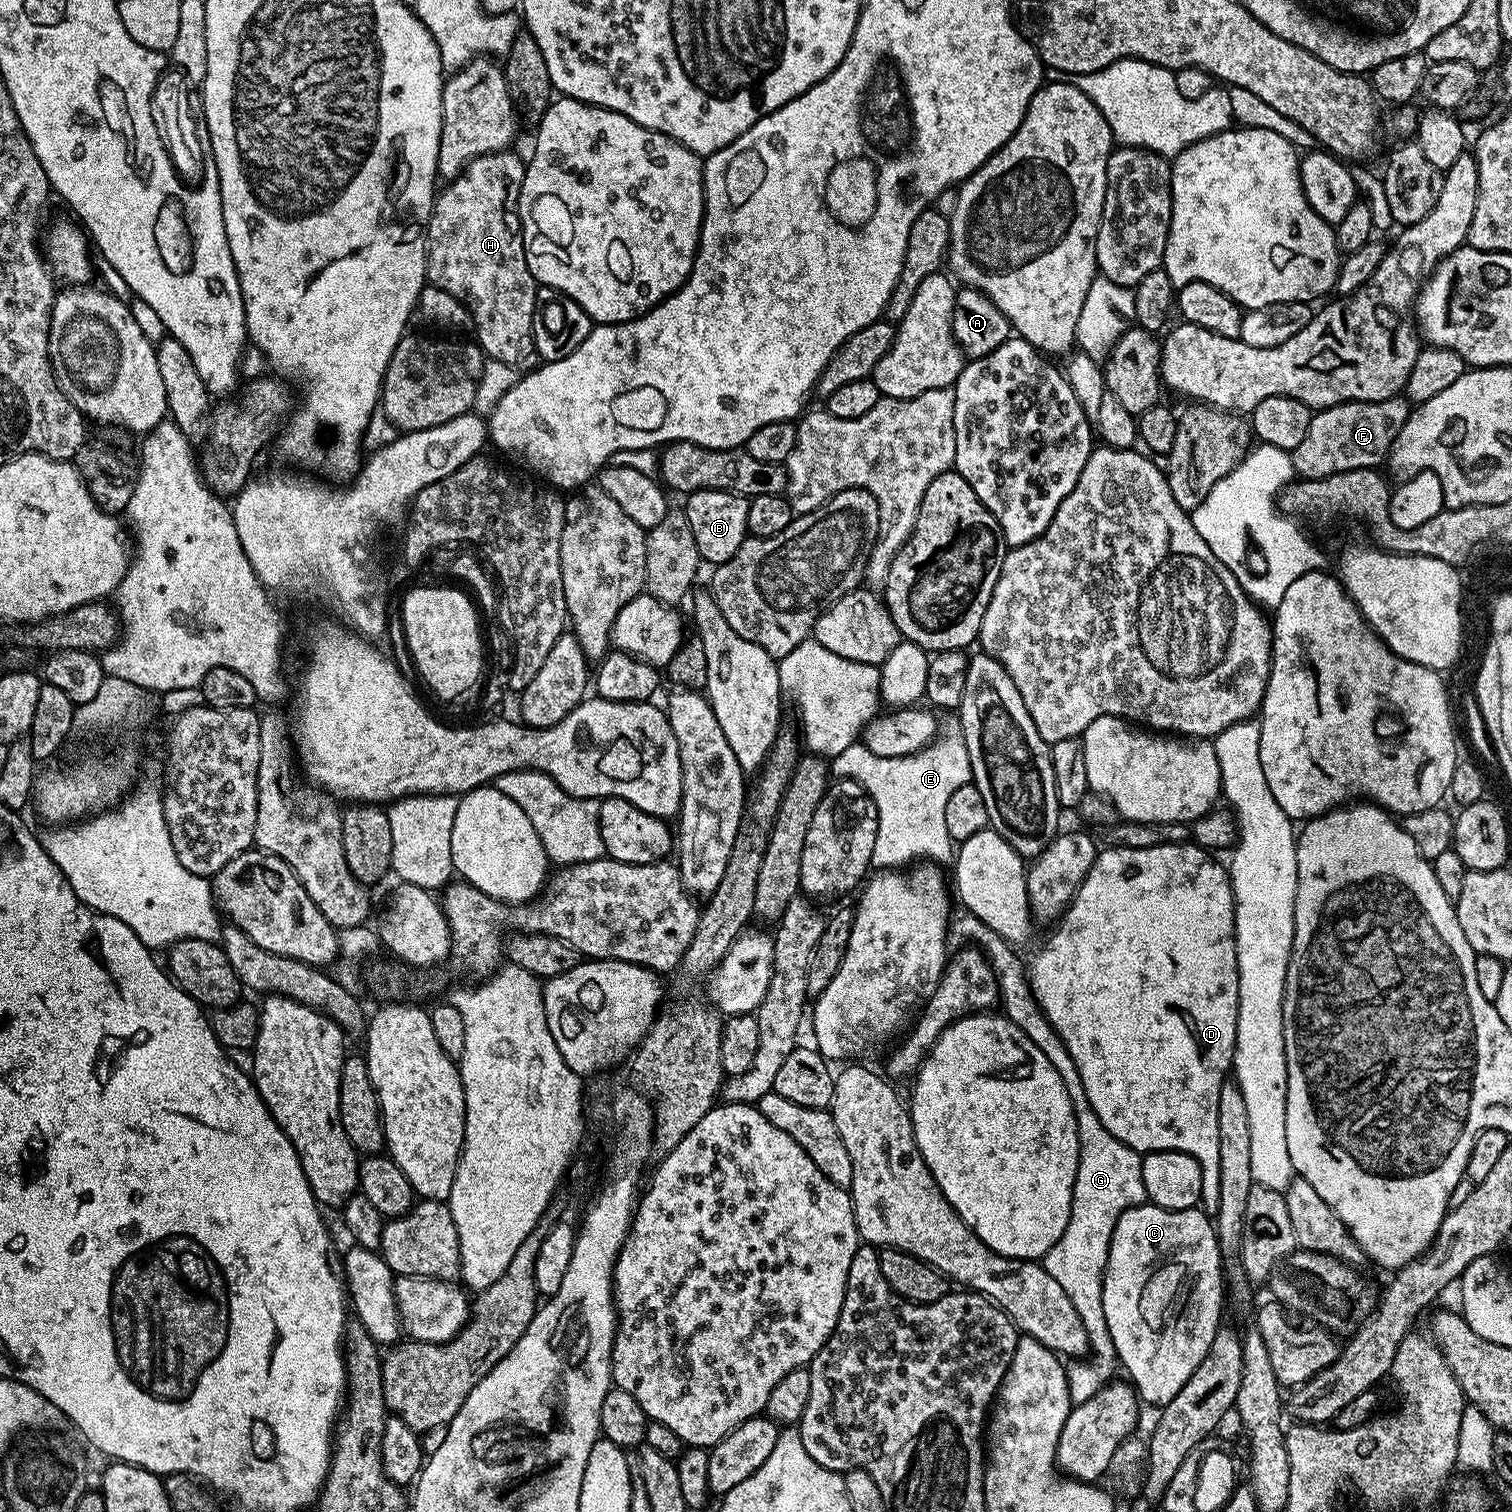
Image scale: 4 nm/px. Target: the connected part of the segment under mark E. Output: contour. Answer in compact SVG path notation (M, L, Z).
M952 726L952 728L946 729L945 732L943 729L943 731L941 731L939 733L939 735L937 735L935 741L933 743L929 744L927 748L922 749L921 752L917 752L915 756L900 756L900 757L898 757L896 760L891 761L890 768L893 768L892 776L880 776L876 780L877 786L880 788L884 788L884 789L881 790L880 796L879 796L879 792L878 792L878 795L875 797L876 809L878 810L878 838L874 838L874 854L872 855L873 865L875 865L875 867L877 869L880 869L880 870L892 870L892 869L895 869L897 866L904 866L904 865L900 865L900 864L908 864L909 863L908 865L911 865L913 862L916 862L916 861L911 862L911 860L916 860L919 858L919 856L925 856L925 858L928 859L925 861L935 862L937 865L944 866L944 863L946 863L947 860L949 863L949 861L951 861L953 859L953 856L954 856L954 841L950 838L950 834L946 834L946 801L948 799L950 799L950 794L954 794L954 790L958 790L958 786L966 786L967 784L972 783L972 767L970 766L970 754L966 750L966 742L964 741L964 737L961 736L961 734L960 734L959 727Z

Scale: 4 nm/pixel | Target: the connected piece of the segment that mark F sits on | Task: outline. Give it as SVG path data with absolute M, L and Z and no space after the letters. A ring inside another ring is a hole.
M1403 395L1392 396L1382 402L1346 402L1335 404L1332 408L1319 409L1306 430L1306 438L1302 438L1302 442L1298 442L1298 446L1290 454L1293 473L1305 480L1321 480L1327 476L1342 474L1346 470L1379 469L1387 461L1394 438L1398 438L1409 411L1409 401Z

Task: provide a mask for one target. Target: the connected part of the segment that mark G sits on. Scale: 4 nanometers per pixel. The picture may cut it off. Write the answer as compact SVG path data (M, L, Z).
M960 910L957 916L955 913L951 917L948 926L948 946L952 950L959 950L965 946L979 946L982 949L984 955L988 958L988 963L992 965L1000 981L999 1003L1004 1004L1004 1008L1002 1008L1003 1015L1007 1016L1010 1022L1014 1022L1014 1026L1018 1026L1018 1030L1022 1030L1022 1034L1026 1034L1026 1038L1030 1038L1030 1042L1034 1042L1034 1046L1038 1046L1038 1050L1042 1050L1042 1054L1046 1054L1046 1058L1050 1058L1050 1066L1054 1066L1054 1070L1058 1070L1058 1074L1062 1078L1062 1086L1066 1086L1066 1094L1070 1094L1070 1102L1076 1119L1078 1150L1080 1151L1078 1154L1078 1170L1076 1171L1074 1190L1072 1191L1070 1222L1066 1222L1066 1230L1062 1234L1062 1238L1058 1238L1058 1242L1054 1242L1054 1246L1050 1246L1050 1250L1044 1255L1042 1263L1045 1270L1050 1274L1050 1278L1055 1278L1058 1286L1062 1286L1062 1290L1066 1290L1070 1302L1074 1302L1074 1310L1078 1310L1078 1318L1082 1318L1082 1326L1086 1326L1092 1361L1089 1364L1072 1362L1066 1368L1070 1398L1073 1405L1081 1404L1090 1398L1094 1398L1094 1394L1098 1394L1098 1390L1102 1390L1104 1385L1113 1379L1112 1371L1117 1371L1118 1368L1114 1342L1110 1338L1110 1330L1106 1330L1106 1314L1102 1314L1104 1267L1108 1261L1110 1238L1114 1234L1116 1219L1128 1208L1145 1203L1148 1200L1146 1186L1142 1182L1144 1156L1139 1152L1135 1152L1130 1146L1123 1144L1118 1138L1114 1138L1114 1134L1110 1134L1110 1130L1106 1130L1106 1126L1102 1126L1098 1114L1094 1114L1094 1106L1090 1106L1090 1102L1086 1098L1082 1078L1078 1078L1078 1066L1074 1066L1074 1060L1070 1058L1062 1038L1056 1033L1054 1026L1050 1026L1050 1022L1044 1017L1043 1010L1038 1006L1032 988L1028 985L1025 961L1023 959L1020 961L1019 956L1016 954L1017 949L1001 938L994 930L990 930L990 926L982 923L973 912L967 910Z

